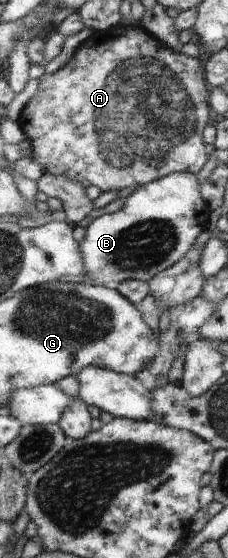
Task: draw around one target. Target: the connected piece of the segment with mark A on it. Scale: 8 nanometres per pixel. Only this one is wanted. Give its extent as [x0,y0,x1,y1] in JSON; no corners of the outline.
[16,24,211,192]

